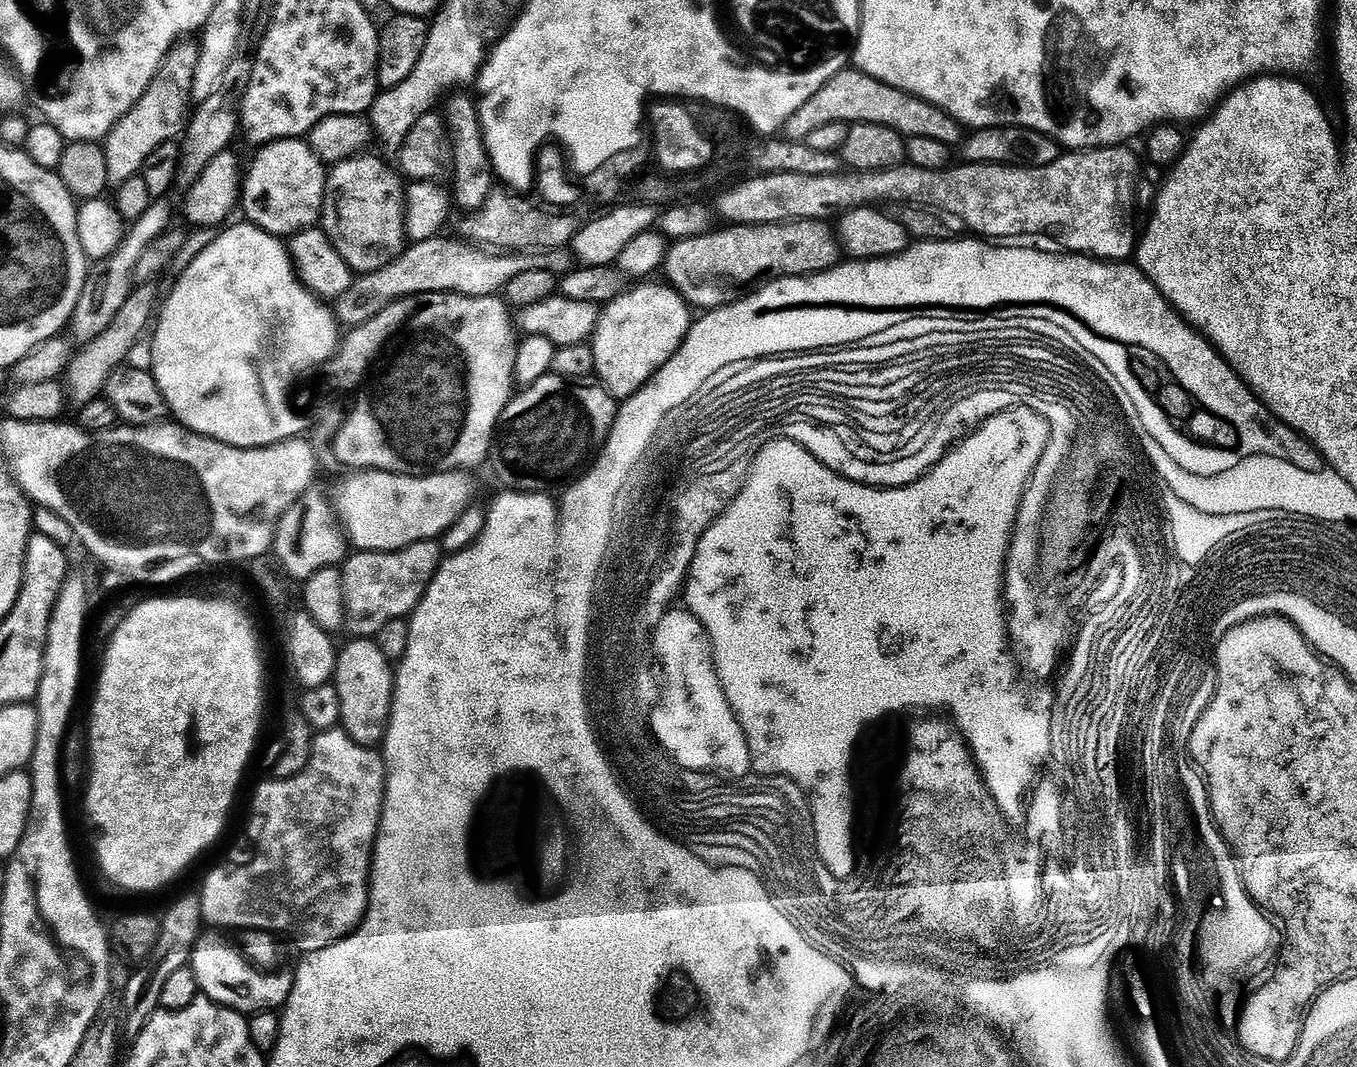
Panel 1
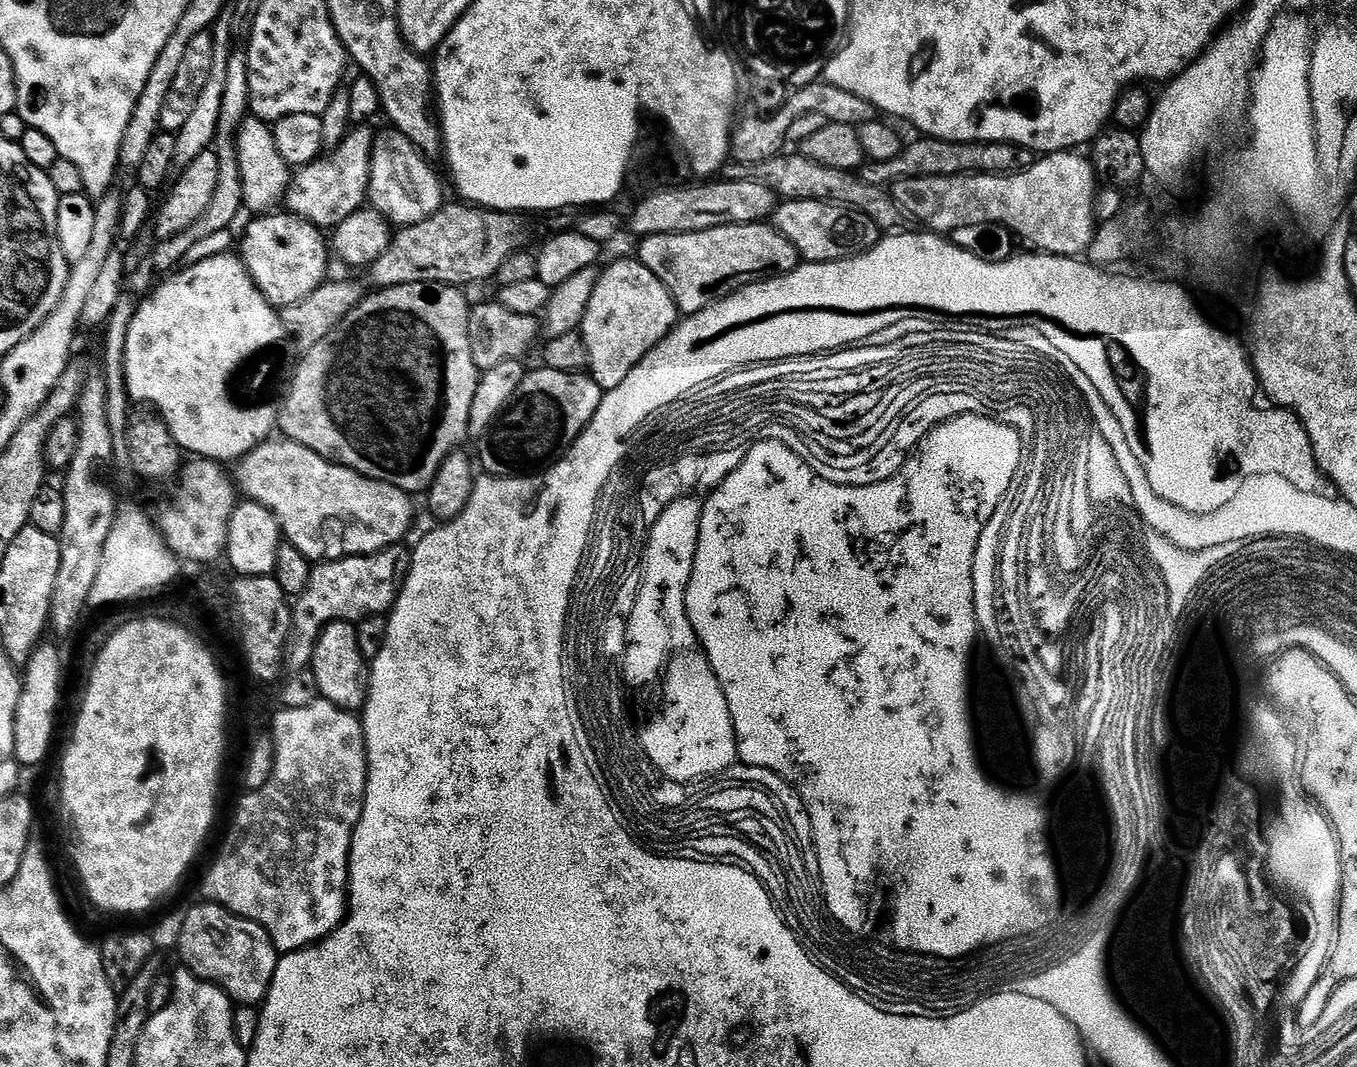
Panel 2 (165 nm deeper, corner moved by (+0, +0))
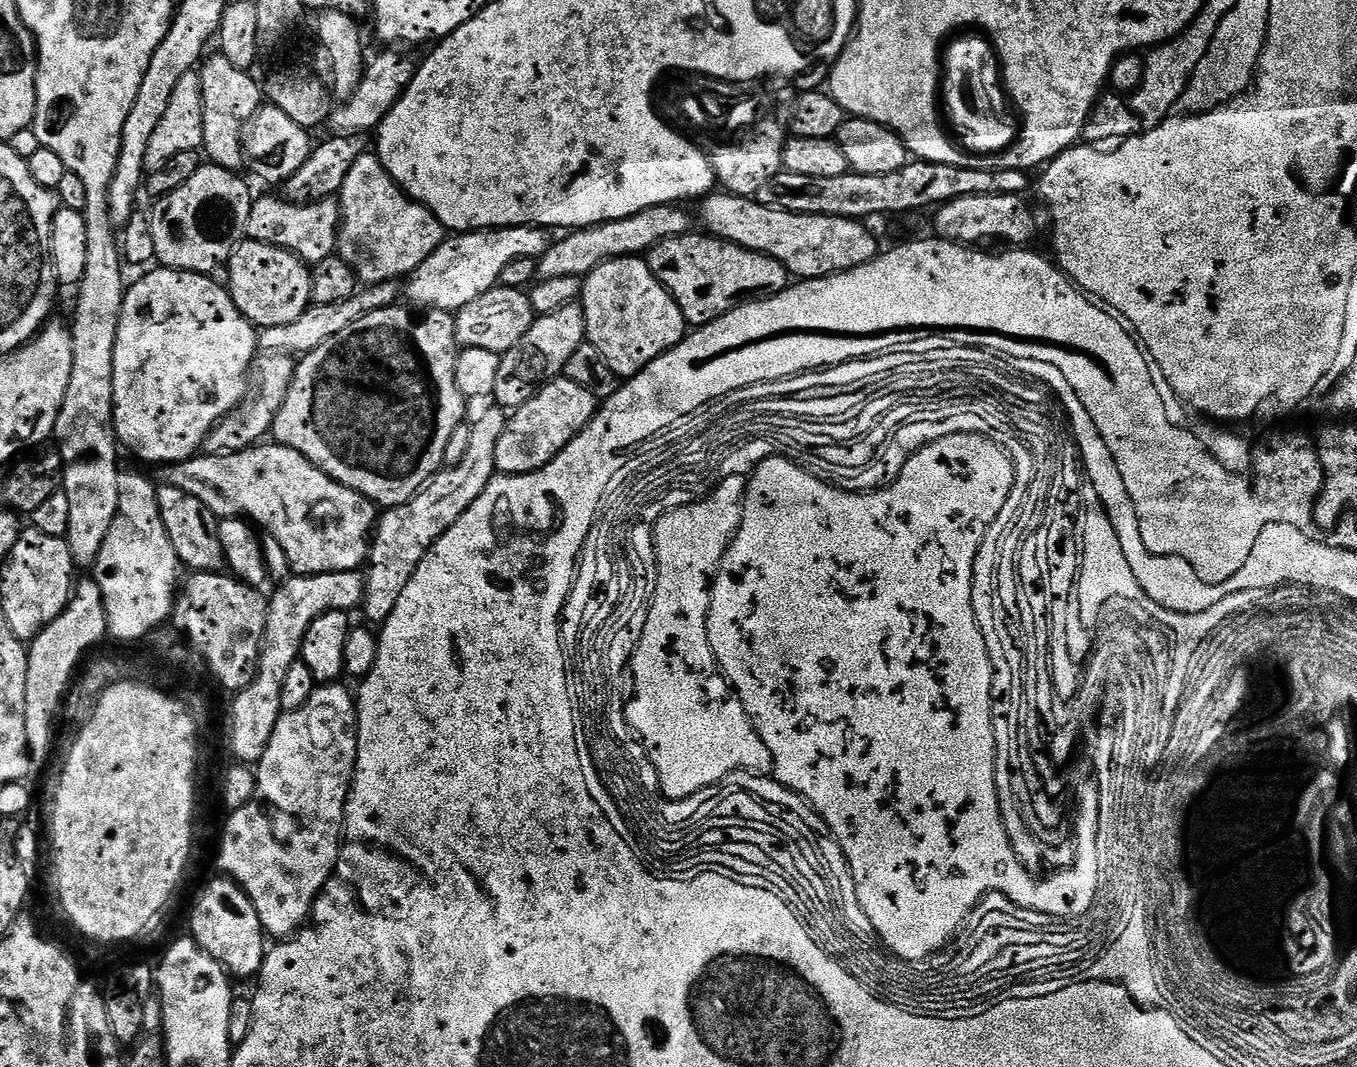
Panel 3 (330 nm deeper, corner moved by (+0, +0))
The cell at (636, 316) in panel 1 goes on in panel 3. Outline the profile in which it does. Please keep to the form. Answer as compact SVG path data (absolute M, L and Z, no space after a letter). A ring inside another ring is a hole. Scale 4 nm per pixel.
M640 256L607 260L583 277L582 311L587 343L596 347L598 354L606 358L610 370L614 370L614 374L621 378L631 378L643 372L644 368L650 366L650 362L657 360L662 353L678 346L686 335L686 321L678 302L658 282L647 259Z

